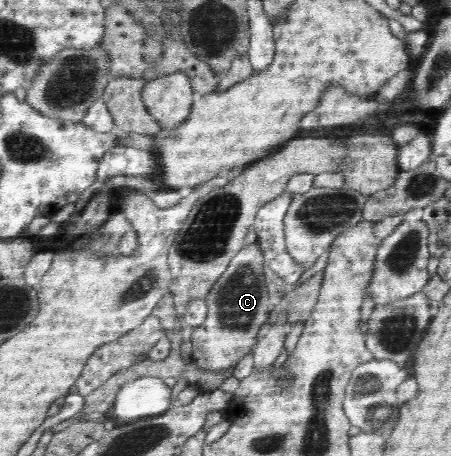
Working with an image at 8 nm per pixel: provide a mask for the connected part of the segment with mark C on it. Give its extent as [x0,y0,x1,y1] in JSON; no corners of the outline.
[191,242,274,372]

